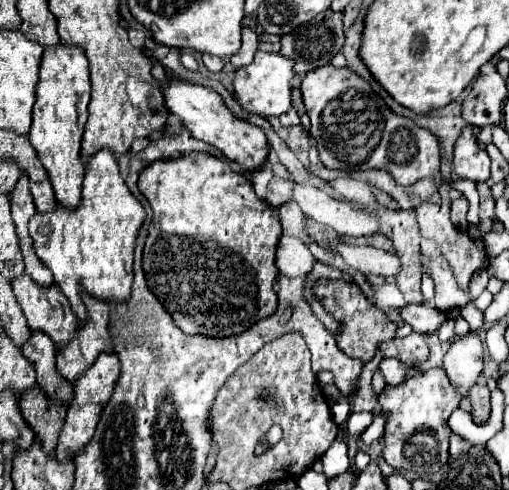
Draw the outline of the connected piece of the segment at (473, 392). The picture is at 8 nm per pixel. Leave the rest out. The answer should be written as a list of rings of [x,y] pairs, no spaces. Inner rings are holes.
[[[474,385],[468,391],[468,399],[470,399],[470,405],[472,405],[472,413],[474,413],[476,423],[486,425],[488,419],[490,419],[490,391],[488,391],[488,387]]]

